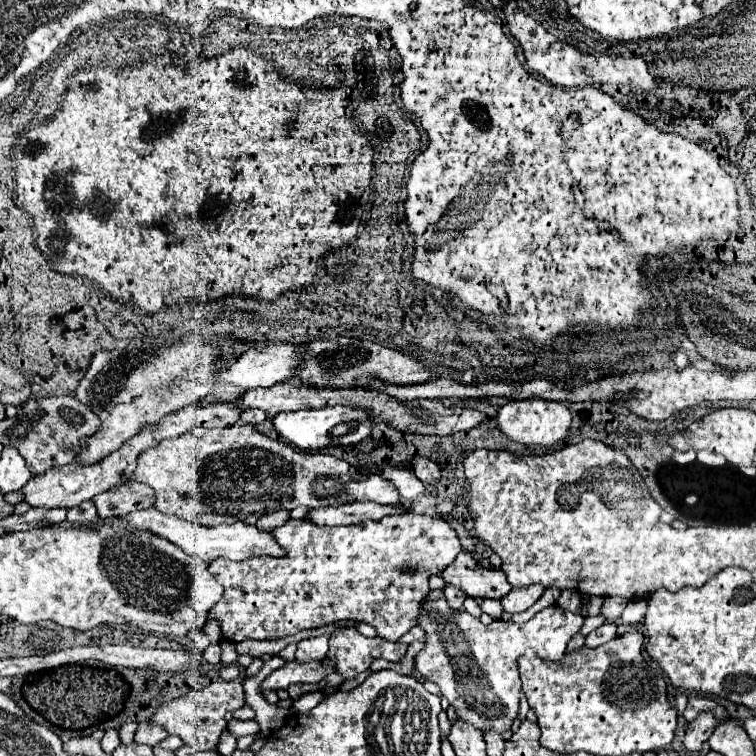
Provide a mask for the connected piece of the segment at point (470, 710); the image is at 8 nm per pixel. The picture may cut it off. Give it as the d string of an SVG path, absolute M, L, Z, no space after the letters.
M440 599L422 603L418 623L426 631L426 647L414 659L414 671L442 689L442 697L456 709L458 719L474 725L482 733L506 733L520 709L522 681L516 667L518 657L522 657L526 649L534 649L544 661L562 661L566 643L580 631L584 617L560 605L550 605L520 625L504 621L484 625L466 611L452 611L448 603Z

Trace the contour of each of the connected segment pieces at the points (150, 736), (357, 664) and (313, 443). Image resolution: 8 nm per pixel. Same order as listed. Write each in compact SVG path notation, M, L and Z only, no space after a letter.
M140 723L138 729L136 729L134 740L138 744L147 744L154 747L166 737L168 733L164 729L158 729L158 727L152 727L148 723Z
M338 627L328 641L330 649L326 659L330 659L336 665L336 673L340 673L344 679L354 679L362 671L368 671L370 663L374 659L386 659L386 661L400 661L408 649L406 643L400 641L386 641L382 637L364 637L356 627Z
M320 407L320 409L302 409L302 411L288 411L278 413L272 417L272 425L278 435L282 435L288 443L296 445L304 451L320 451L326 447L344 447L350 443L358 443L368 437L372 429L370 417L362 409L354 407Z

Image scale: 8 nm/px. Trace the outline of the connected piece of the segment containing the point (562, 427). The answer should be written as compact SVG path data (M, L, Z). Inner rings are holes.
M530 397L524 401L512 399L504 407L500 407L498 417L496 417L498 429L510 441L516 441L520 445L540 445L540 447L552 447L558 441L562 441L570 427L570 419L572 419L572 415L570 415L568 407L554 403L554 401L540 399L540 397Z

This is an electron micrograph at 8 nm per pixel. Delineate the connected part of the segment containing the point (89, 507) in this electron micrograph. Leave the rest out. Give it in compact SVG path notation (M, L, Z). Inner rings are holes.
M84 501L72 509L68 509L68 523L82 523L82 525L98 525L102 519L96 513L92 501Z

